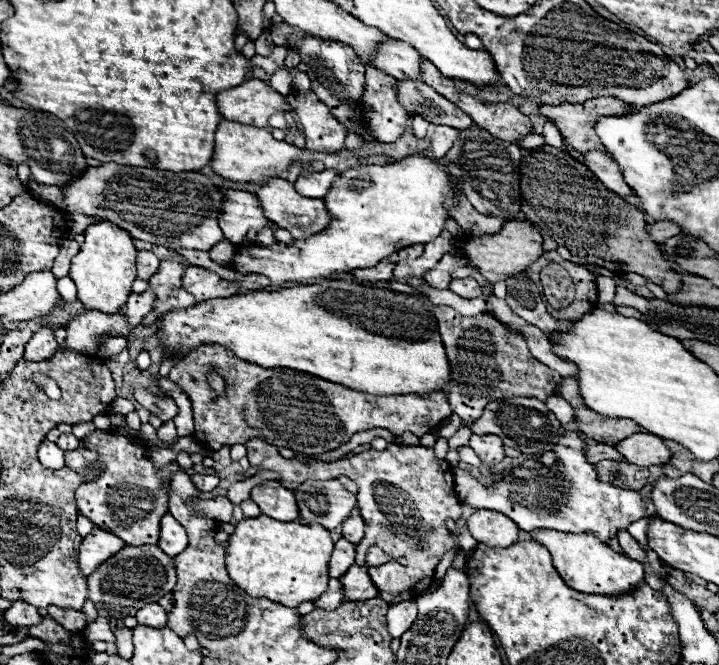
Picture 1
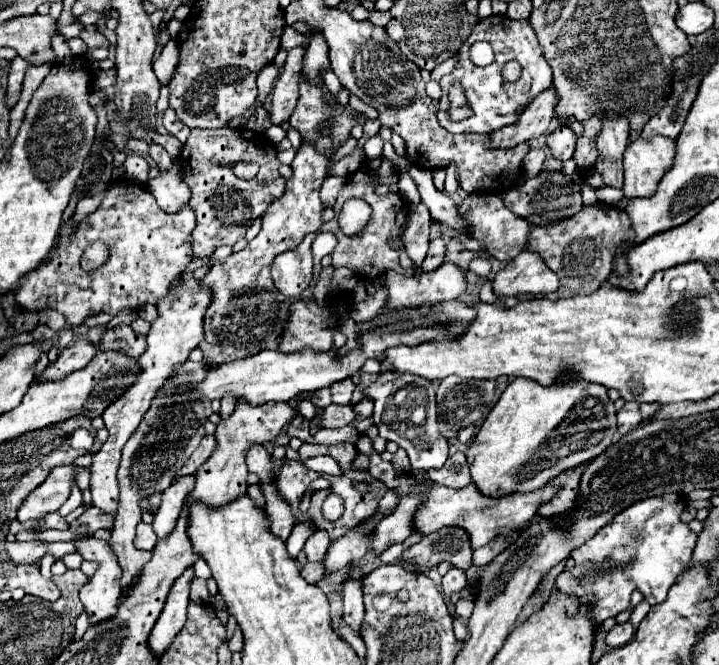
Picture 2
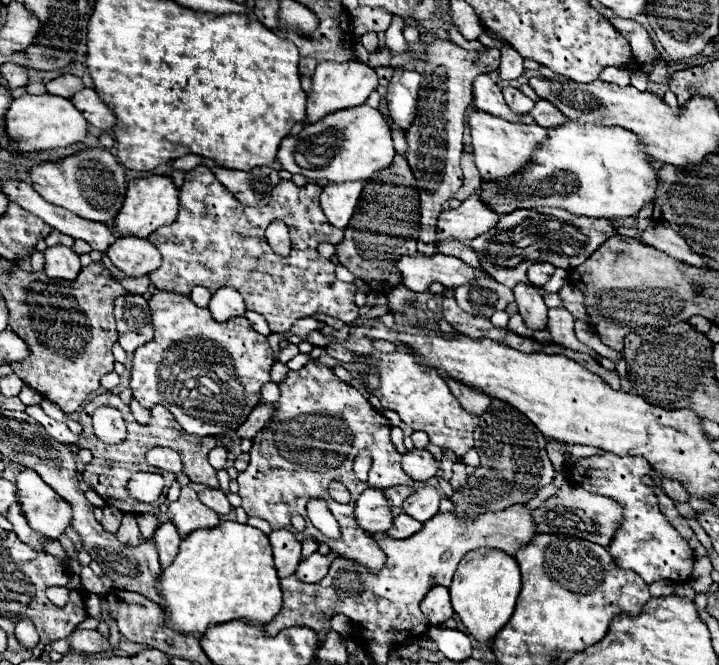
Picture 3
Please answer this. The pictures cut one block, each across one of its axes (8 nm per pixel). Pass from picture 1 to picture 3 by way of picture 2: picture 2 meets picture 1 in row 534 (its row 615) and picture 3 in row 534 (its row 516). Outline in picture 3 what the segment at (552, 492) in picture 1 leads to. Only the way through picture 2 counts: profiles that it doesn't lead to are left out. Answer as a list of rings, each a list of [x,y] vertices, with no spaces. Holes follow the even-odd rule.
[[[606,452],[604,456],[590,456],[576,460],[572,470],[568,472],[568,480],[584,490],[594,494],[610,496],[614,502],[622,504],[624,508],[624,522],[614,534],[614,542],[606,546],[614,564],[624,570],[634,570],[644,578],[644,582],[652,584],[656,580],[672,580],[672,582],[686,582],[692,574],[694,564],[694,550],[688,542],[674,530],[674,526],[666,520],[666,516],[658,508],[658,500],[654,494],[654,486],[642,482],[644,476],[656,480],[656,472],[650,468],[642,456],[616,456]]]

